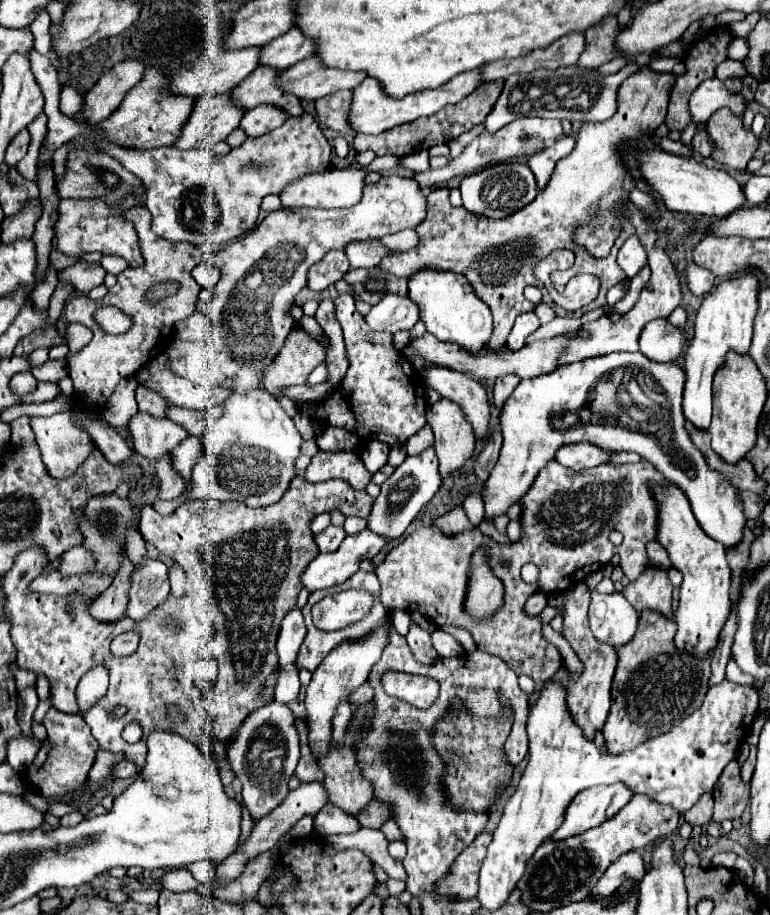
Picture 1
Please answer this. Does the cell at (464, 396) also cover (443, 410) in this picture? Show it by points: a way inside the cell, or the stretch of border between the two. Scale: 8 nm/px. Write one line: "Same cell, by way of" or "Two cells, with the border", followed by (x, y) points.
Two cells, with the border (443, 398), (450, 399), (451, 402), (457, 403), (462, 408), (463, 414), (468, 419), (469, 426), (474, 430), (475, 438), (479, 442)

